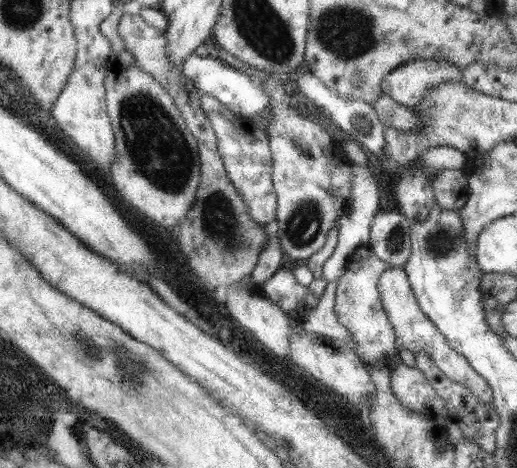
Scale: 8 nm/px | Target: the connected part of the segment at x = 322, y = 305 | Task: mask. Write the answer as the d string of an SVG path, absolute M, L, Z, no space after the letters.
M338 281L328 283L323 295L319 298L317 307L302 319L303 328L317 335L324 335L341 340L352 350L357 350L357 344L352 340L349 330L338 320L335 307L335 294Z

